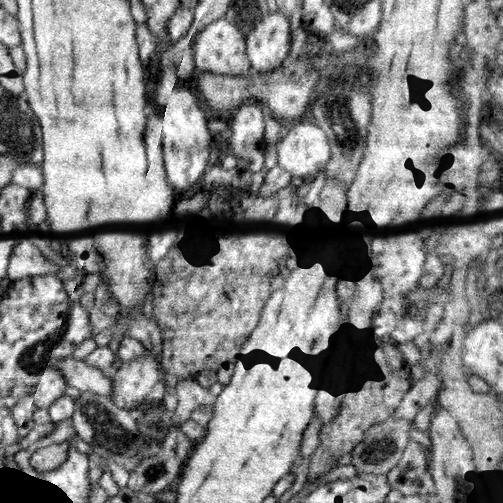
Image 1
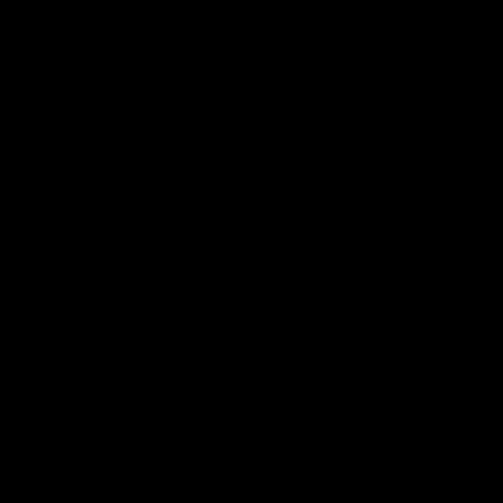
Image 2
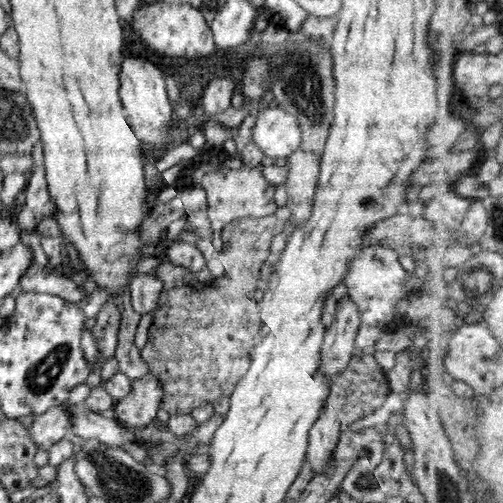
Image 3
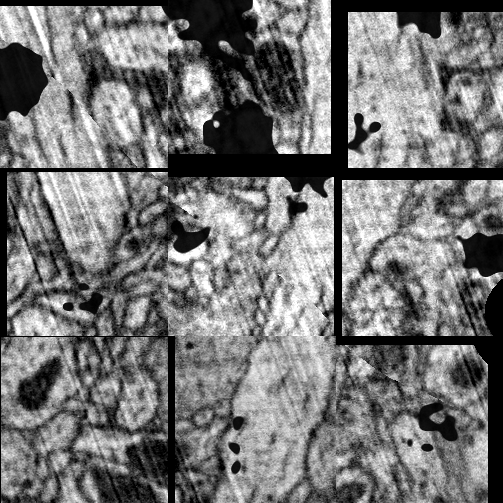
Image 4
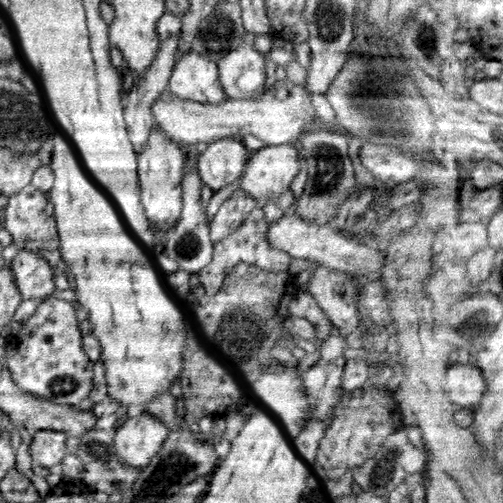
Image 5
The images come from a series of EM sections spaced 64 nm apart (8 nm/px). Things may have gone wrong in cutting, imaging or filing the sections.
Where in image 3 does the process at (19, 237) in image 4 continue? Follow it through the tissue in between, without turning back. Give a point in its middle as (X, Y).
(6, 275)

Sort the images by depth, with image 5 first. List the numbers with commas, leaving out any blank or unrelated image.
5, 1, 3, 4

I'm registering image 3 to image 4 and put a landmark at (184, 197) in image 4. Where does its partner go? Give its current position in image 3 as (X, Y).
(204, 170)

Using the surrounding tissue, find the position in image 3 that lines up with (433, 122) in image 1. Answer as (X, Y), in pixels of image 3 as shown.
(402, 104)

